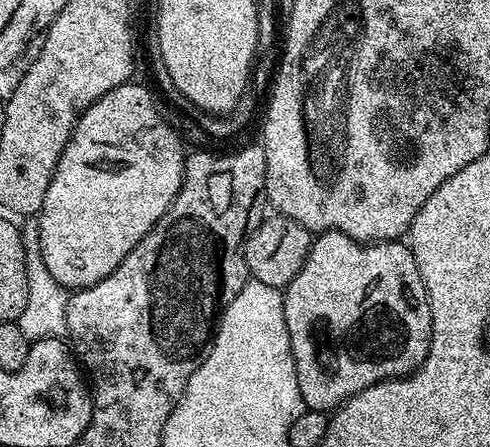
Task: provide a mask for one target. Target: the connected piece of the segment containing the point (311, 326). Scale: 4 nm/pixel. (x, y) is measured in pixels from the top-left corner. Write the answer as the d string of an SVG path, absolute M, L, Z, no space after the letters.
M325 231L317 234L312 240L312 248L302 265L302 269L298 269L298 277L294 277L294 281L290 281L288 286L283 288L283 292L286 329L290 337L290 349L298 373L298 389L302 389L302 401L307 410L325 413L335 412L336 408L342 406L350 397L362 393L362 389L370 389L370 385L381 383L387 379L400 379L403 375L409 375L411 371L422 365L422 361L430 349L432 303L422 285L422 277L418 273L414 253L407 242L393 241L391 243L369 243L365 245L341 231Z

